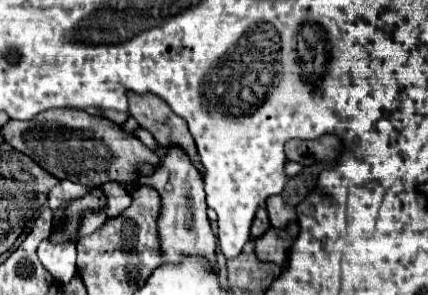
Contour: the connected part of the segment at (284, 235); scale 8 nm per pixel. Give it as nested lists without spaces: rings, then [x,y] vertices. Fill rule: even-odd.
[[[288,223],[284,229],[276,229],[270,227],[266,231],[266,235],[254,237],[254,253],[260,261],[272,261],[282,265],[286,261],[286,251],[290,247],[290,241],[294,237],[294,233],[298,233],[298,225],[296,223]]]

